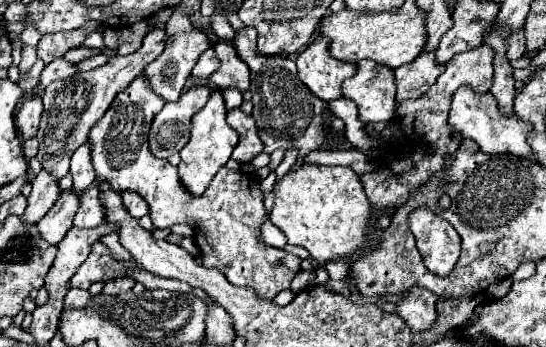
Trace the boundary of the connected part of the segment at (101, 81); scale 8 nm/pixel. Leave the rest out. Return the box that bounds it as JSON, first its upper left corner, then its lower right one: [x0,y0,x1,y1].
[36,29,168,179]

